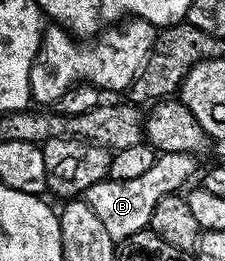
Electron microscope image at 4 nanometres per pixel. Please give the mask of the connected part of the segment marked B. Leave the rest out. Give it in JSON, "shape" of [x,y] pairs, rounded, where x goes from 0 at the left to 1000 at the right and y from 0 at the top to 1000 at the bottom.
{"shape":[[[711,586],[680,644],[662,644],[662,659],[551,697],[462,690],[413,705],[387,728],[378,770],[413,797],[413,812],[431,812],[449,858],[467,858],[467,889],[484,889],[493,912],[516,920],[569,912],[618,881],[667,870],[680,797],[698,797],[698,766],[716,766],[738,743],[809,732],[836,709],[827,697],[844,690],[849,663],[867,651],[867,617],[871,609],[844,590]]]}

